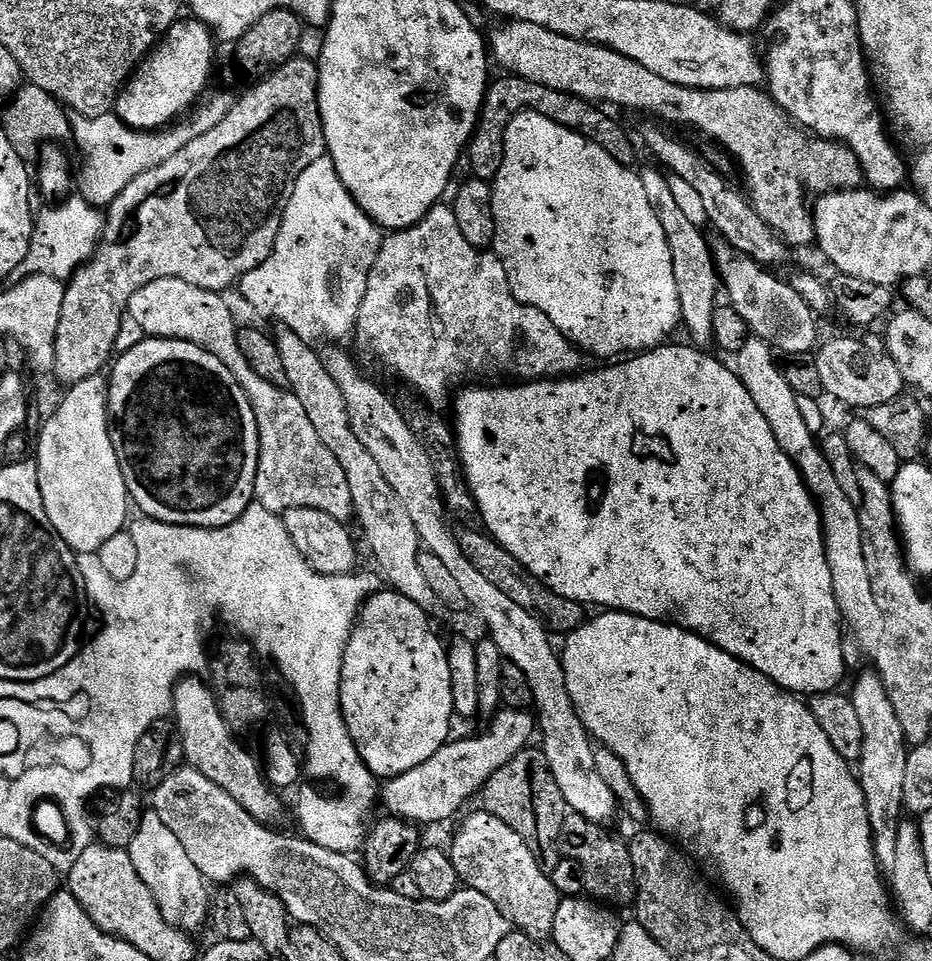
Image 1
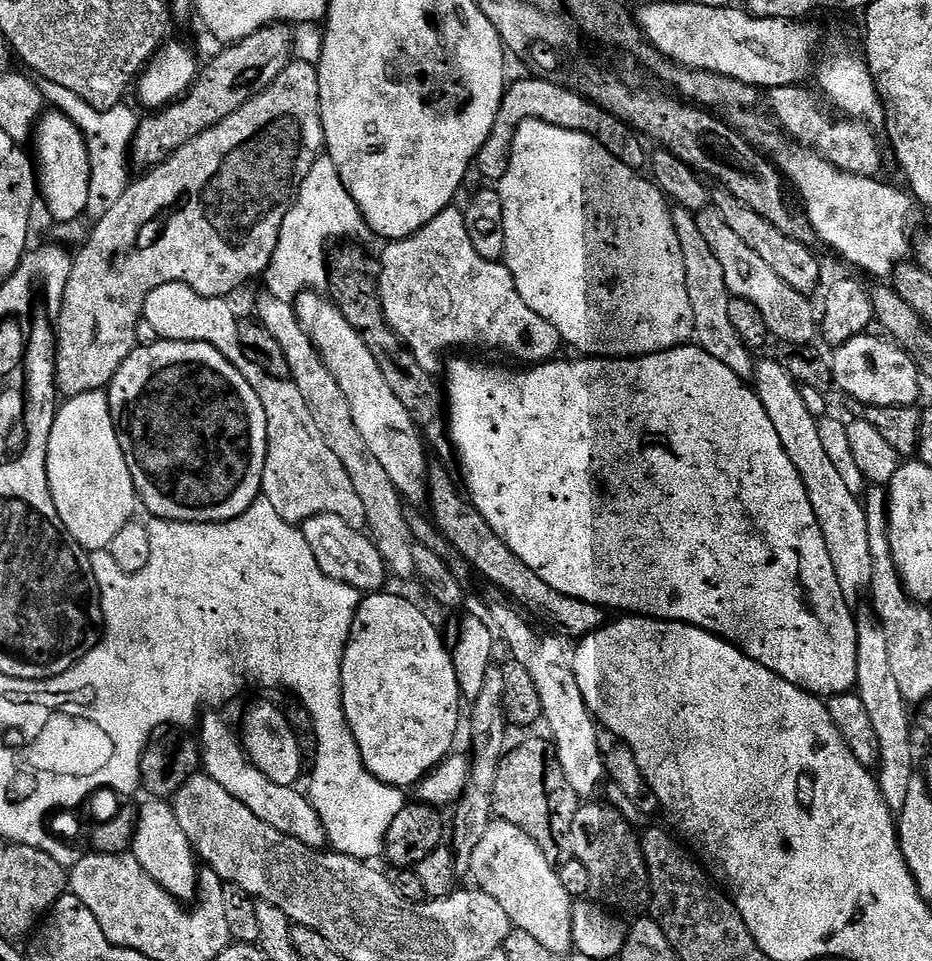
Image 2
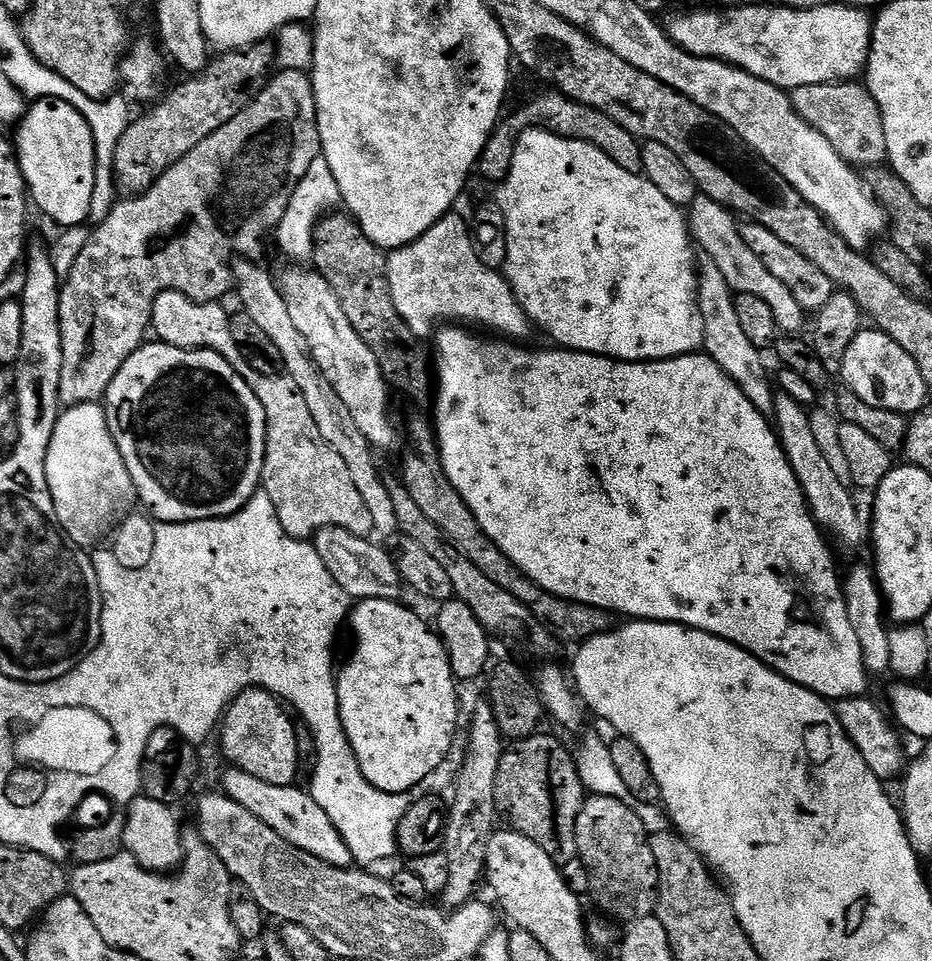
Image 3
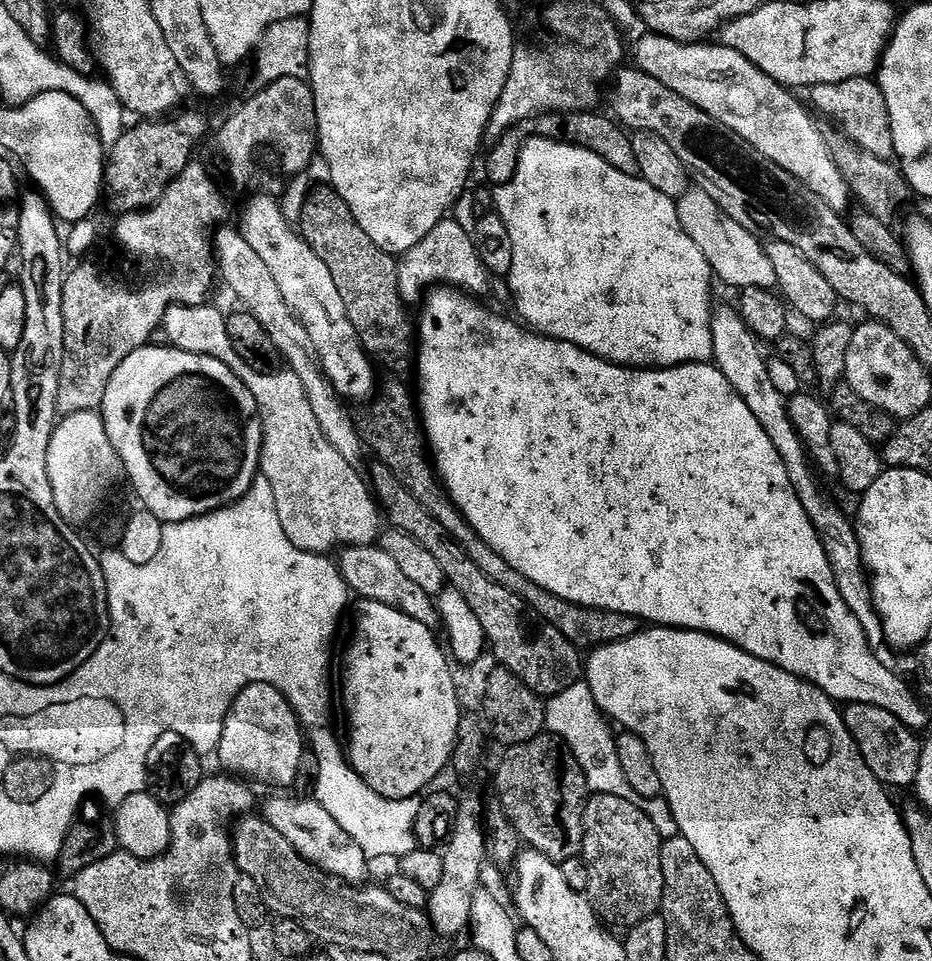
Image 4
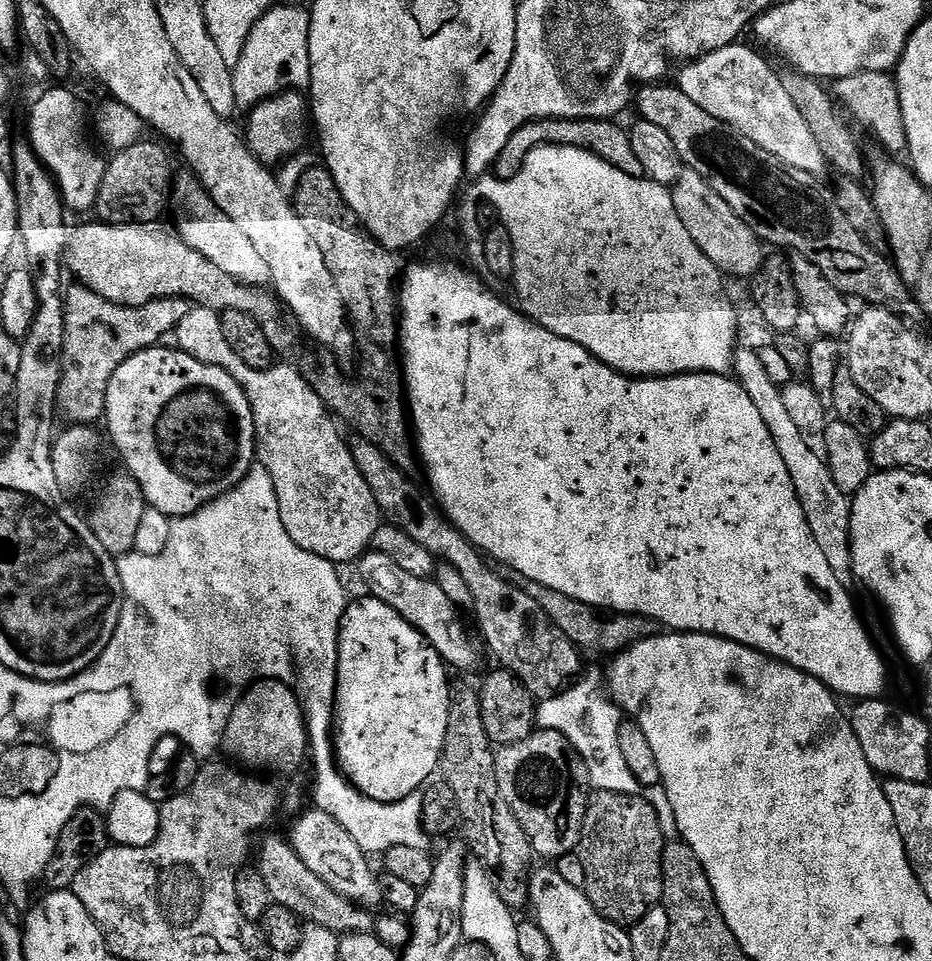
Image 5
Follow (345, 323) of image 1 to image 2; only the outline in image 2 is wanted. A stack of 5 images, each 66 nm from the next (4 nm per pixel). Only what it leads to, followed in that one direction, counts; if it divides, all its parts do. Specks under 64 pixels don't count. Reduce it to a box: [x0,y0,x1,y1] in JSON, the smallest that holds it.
[266,154,366,302]

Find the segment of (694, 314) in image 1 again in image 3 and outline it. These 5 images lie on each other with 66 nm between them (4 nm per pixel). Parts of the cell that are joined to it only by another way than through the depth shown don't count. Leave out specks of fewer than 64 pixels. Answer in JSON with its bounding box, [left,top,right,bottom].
[696,258,774,414]

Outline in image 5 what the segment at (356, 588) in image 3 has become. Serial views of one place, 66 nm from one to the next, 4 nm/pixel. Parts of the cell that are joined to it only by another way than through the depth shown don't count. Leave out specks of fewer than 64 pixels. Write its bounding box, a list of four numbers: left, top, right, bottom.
[357,551,468,669]

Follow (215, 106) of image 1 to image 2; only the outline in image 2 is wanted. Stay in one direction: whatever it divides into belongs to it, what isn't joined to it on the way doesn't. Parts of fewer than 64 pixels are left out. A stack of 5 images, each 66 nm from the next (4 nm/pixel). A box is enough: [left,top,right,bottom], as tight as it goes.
[39,80,134,221]

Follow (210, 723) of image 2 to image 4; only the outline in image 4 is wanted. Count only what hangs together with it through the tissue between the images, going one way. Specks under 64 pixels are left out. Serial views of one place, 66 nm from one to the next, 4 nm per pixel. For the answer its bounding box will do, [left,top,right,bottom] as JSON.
[262,794,370,885]

